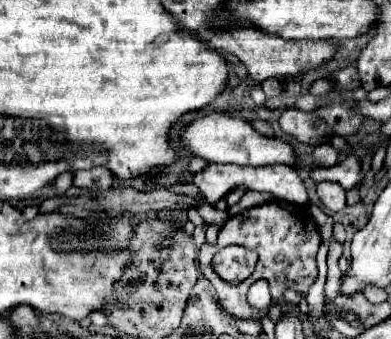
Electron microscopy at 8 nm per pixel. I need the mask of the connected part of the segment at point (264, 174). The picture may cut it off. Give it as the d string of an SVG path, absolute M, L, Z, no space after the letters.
M210 163L202 171L194 173L194 185L200 189L200 193L206 197L206 201L212 203L212 205L216 201L220 201L224 195L228 195L236 187L246 187L249 190L269 192L275 198L297 205L306 205L309 202L303 180L294 168L284 164L253 167Z

